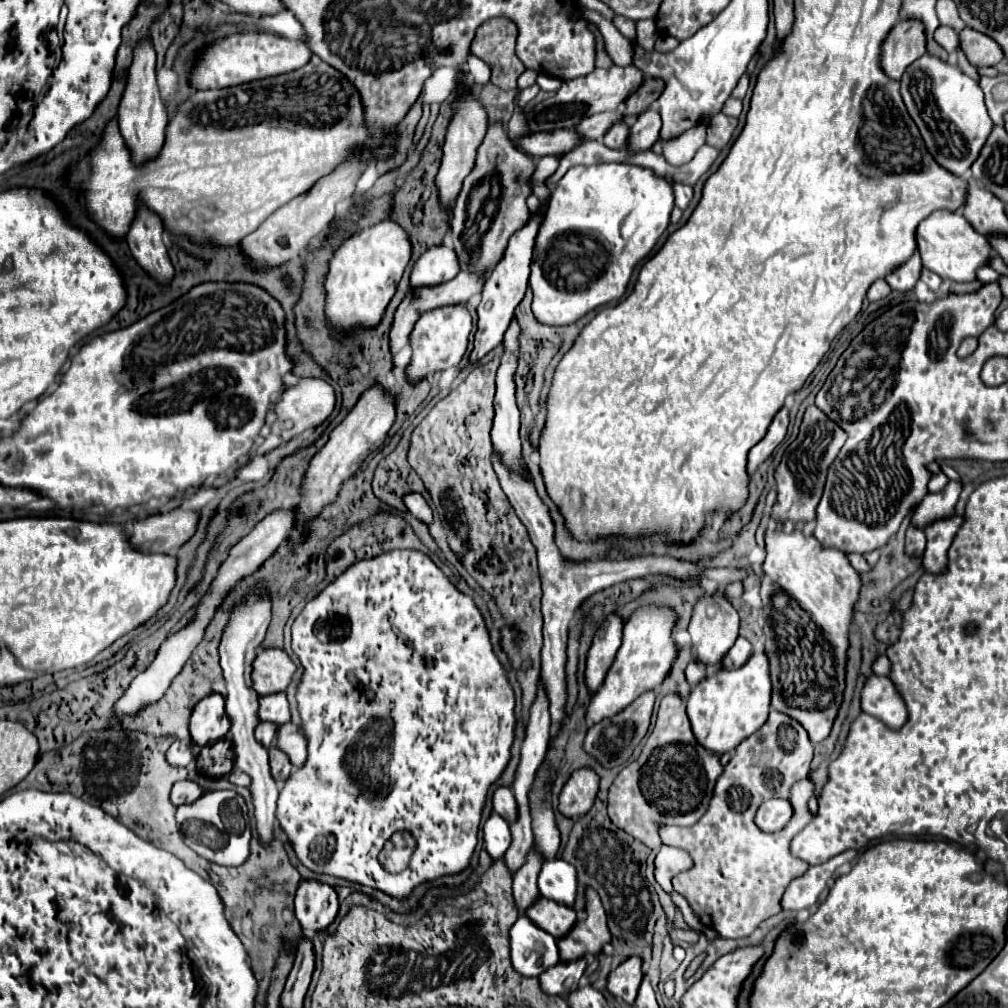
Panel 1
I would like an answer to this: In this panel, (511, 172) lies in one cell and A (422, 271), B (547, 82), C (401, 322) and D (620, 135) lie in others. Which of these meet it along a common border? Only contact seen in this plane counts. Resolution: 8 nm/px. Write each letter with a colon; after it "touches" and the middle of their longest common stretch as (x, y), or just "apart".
A: touches (456, 256)
B: apart
C: touches (474, 272)
D: apart

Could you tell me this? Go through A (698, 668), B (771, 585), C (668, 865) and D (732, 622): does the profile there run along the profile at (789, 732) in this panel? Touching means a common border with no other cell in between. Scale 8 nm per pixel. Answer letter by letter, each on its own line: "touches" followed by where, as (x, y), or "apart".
A: apart
B: touches (795, 720)
C: touches (684, 870)
D: apart

